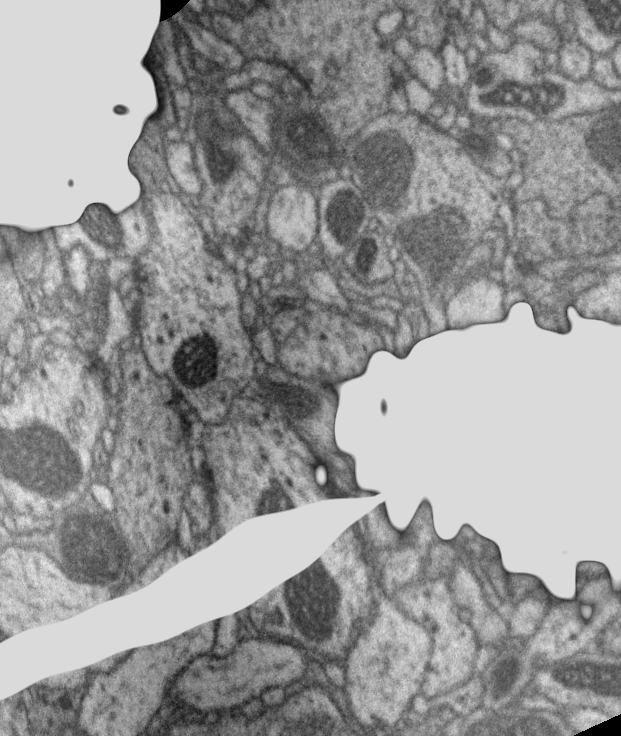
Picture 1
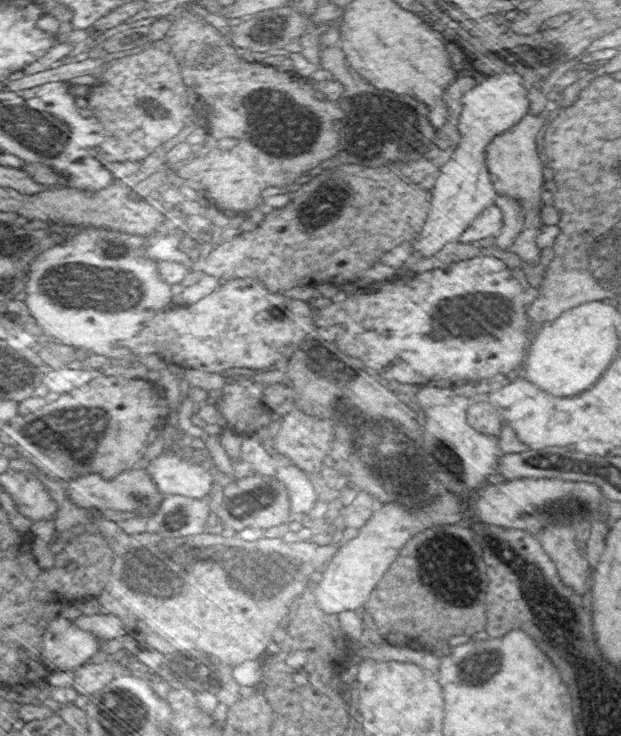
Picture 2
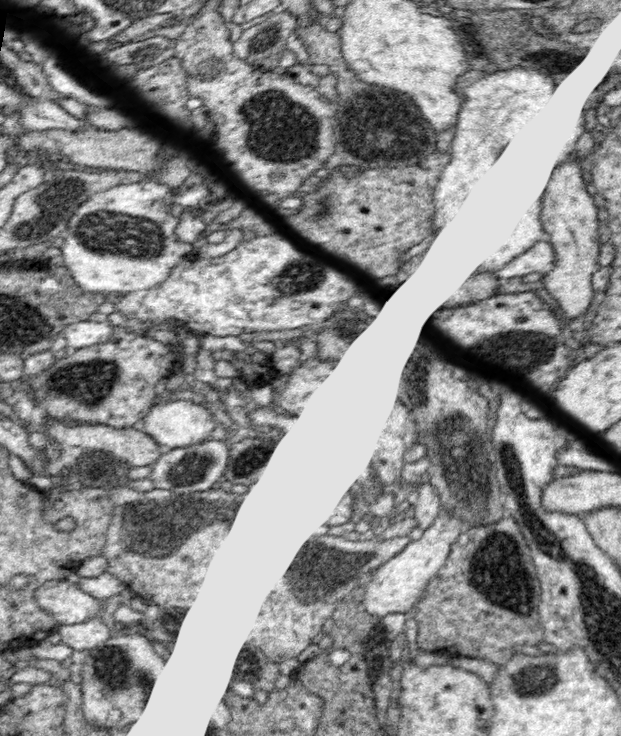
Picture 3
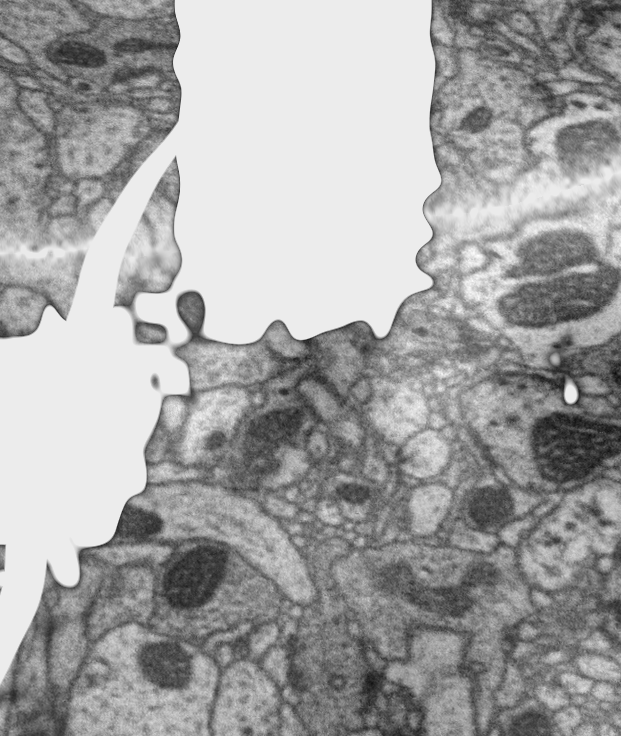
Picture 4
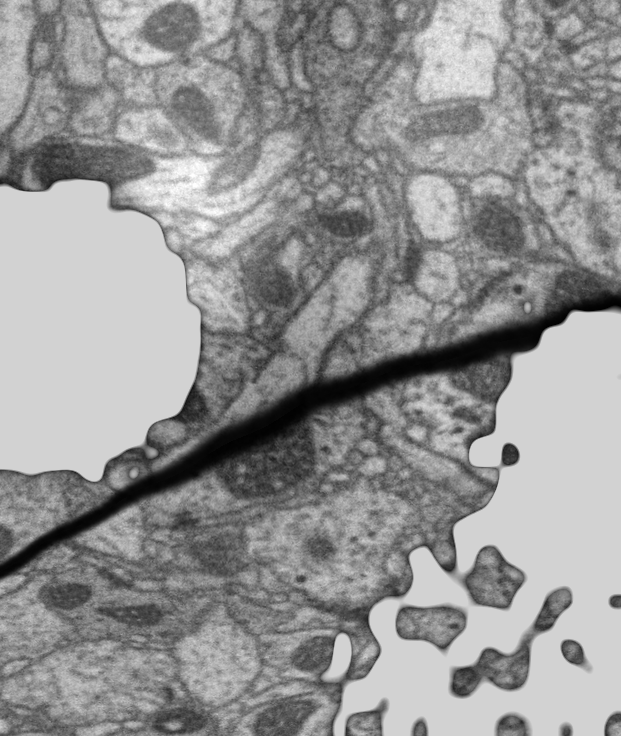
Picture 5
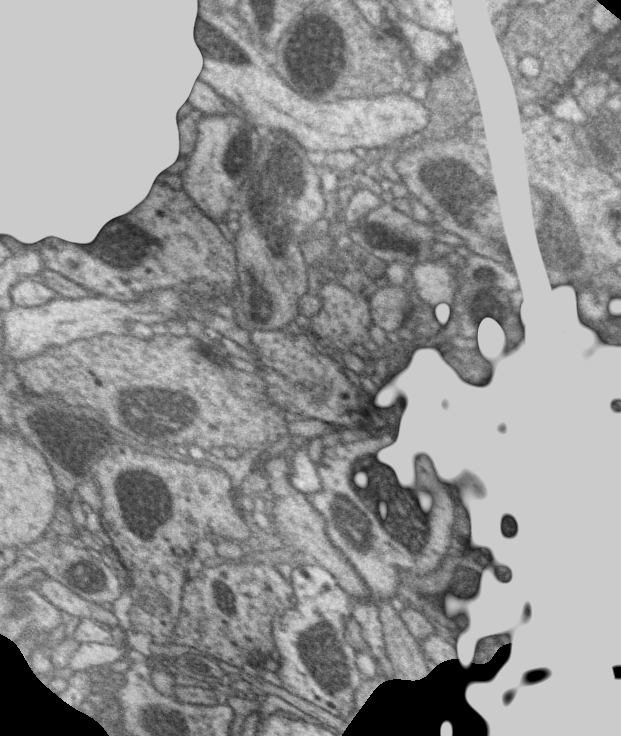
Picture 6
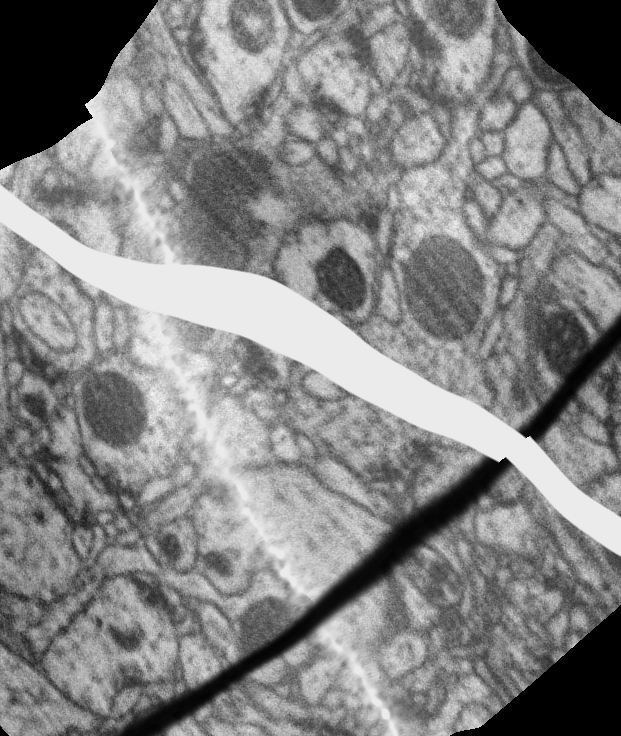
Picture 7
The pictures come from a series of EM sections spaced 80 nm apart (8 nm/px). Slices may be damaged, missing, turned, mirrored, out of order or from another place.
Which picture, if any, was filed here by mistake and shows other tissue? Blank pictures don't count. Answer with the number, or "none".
7

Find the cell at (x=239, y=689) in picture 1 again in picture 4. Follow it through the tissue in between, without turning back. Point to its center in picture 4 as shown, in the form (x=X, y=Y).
(x=93, y=139)

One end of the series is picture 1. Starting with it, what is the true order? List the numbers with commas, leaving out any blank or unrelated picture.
1, 3, 2, 6, 4, 5

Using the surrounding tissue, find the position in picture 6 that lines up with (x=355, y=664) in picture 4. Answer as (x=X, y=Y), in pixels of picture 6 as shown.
(x=529, y=90)

